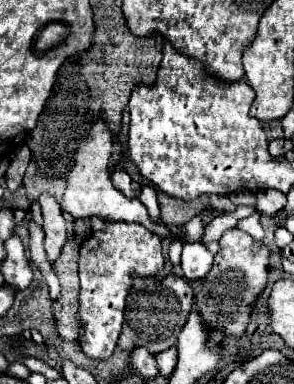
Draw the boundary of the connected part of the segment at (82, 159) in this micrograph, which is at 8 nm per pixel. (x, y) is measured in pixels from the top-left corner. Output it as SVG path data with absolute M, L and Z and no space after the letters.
M95 122L91 126L91 132L85 140L79 140L75 152L75 166L71 172L67 172L67 188L63 196L63 210L67 210L73 218L101 218L107 222L127 222L127 224L143 224L151 232L155 232L161 238L173 238L173 240L185 240L185 228L171 230L163 220L153 220L145 206L141 204L139 198L127 198L123 196L113 184L111 184L111 152L113 152L113 142L111 142L111 132L103 122Z

